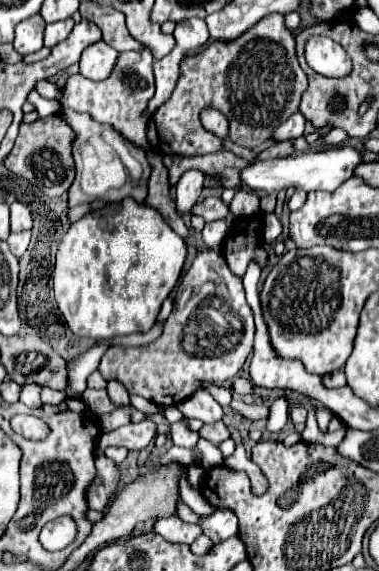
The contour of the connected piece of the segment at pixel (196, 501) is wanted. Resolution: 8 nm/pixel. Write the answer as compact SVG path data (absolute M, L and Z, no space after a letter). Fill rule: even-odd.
M183 465L183 477L181 477L181 501L185 505L189 505L199 517L205 517L205 515L209 517L215 511L215 507L201 493L197 493L197 491L193 491L189 487L189 483L187 483L187 467L185 465Z

